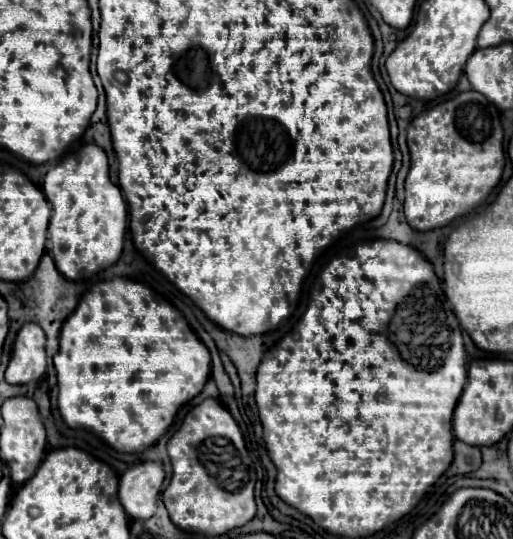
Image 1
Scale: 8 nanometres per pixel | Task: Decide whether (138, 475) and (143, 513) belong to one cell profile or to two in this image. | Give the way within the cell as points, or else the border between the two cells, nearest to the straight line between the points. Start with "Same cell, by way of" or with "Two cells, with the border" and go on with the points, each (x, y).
Same cell, by way of (147, 494)

